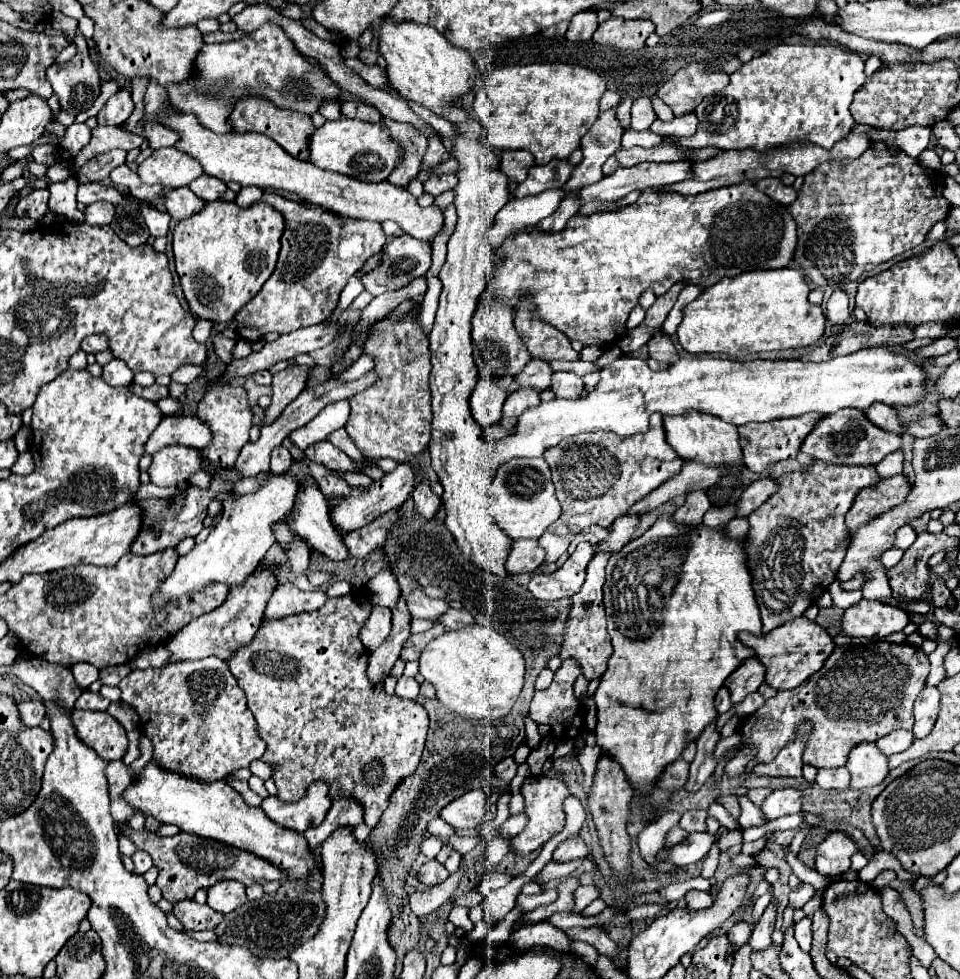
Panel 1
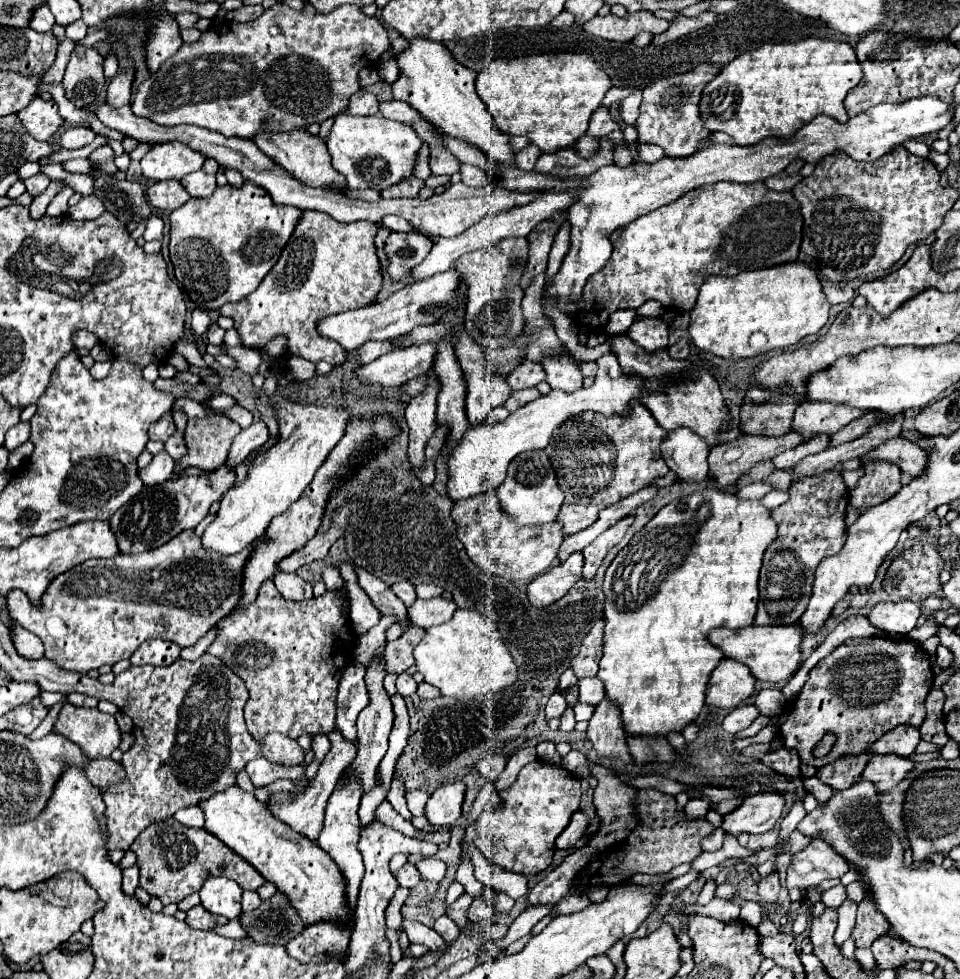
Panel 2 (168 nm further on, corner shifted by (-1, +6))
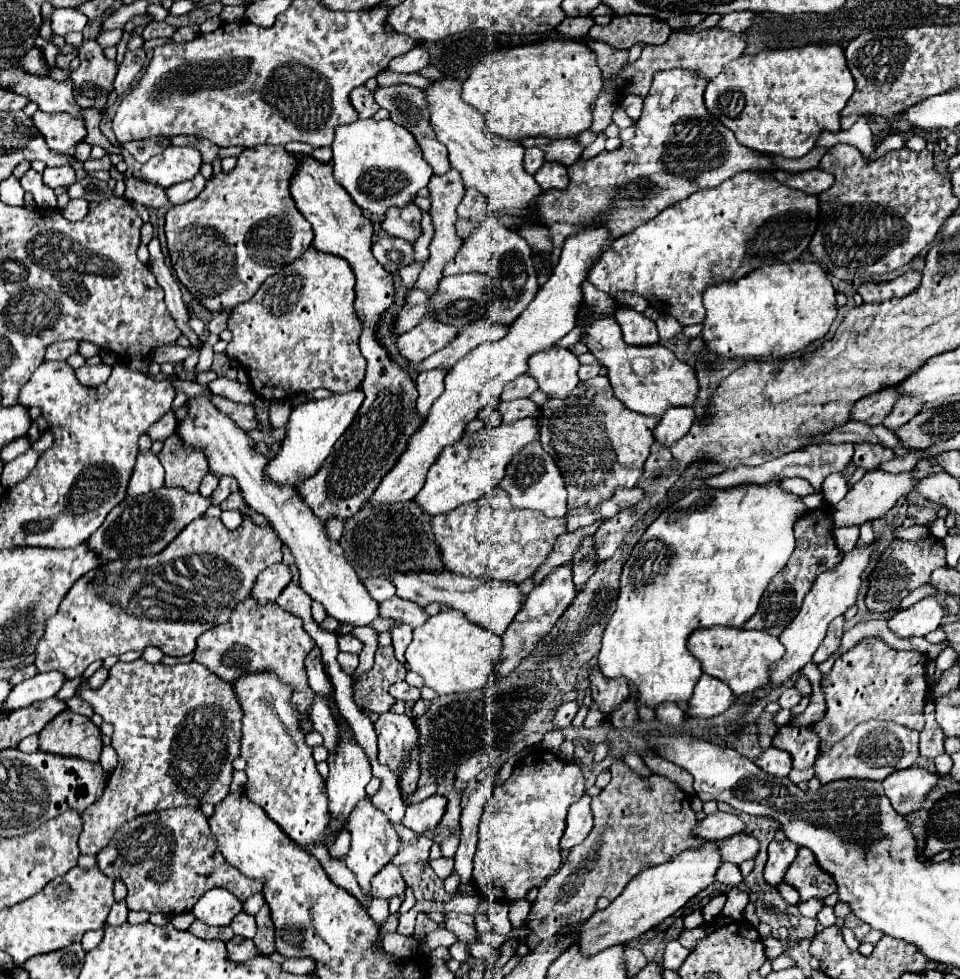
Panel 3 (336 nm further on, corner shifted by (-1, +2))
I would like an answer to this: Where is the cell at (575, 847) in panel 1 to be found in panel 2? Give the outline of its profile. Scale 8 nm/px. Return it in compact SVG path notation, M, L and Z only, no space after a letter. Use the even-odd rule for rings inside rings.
M576 810L570 818L570 824L558 836L556 848L566 848L566 850L574 848L578 844L578 840L586 834L586 828L588 828L588 816L582 810Z

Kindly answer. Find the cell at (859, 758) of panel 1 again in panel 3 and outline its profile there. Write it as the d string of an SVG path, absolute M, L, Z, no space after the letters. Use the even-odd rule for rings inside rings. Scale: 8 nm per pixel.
M908 768L904 772L894 772L882 780L884 794L890 798L892 808L898 814L910 814L922 806L924 796L938 782L936 774L930 774L924 768Z

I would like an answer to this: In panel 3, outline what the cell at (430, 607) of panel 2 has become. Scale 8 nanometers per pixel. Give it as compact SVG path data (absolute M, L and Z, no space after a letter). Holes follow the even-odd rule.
M398 596L380 604L380 616L382 618L394 618L398 622L412 626L412 628L426 624L428 618L430 618L422 606L412 604L410 600L404 600L404 598L398 598Z

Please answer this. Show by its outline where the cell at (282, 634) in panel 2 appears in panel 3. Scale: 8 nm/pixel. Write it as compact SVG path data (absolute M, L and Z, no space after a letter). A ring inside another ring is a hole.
M248 596L244 602L238 604L228 622L212 628L212 632L204 632L204 636L200 636L196 644L198 646L194 650L194 660L204 664L226 682L236 682L240 676L252 672L274 672L284 684L292 688L290 704L298 712L300 730L306 734L314 730L312 720L308 720L308 712L316 694L308 684L304 660L310 650L316 648L316 642L304 630L304 622L300 616L284 612L276 602L256 604L252 596Z

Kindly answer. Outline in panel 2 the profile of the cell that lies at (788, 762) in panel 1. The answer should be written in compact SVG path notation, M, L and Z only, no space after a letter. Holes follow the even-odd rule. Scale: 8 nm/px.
M778 748L770 750L760 758L768 768L772 768L778 774L784 774L786 778L798 778L800 776L800 758L798 752L792 748Z

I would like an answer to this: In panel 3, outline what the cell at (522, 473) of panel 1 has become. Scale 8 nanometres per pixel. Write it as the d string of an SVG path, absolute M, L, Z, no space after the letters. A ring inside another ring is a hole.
M532 442L528 446L524 446L508 464L506 468L506 476L500 482L500 488L504 488L510 494L512 506L516 508L530 508L530 510L538 510L546 516L566 516L566 490L564 490L564 480L560 470L556 468L554 460L550 458L550 454L546 454L540 446L540 442Z

